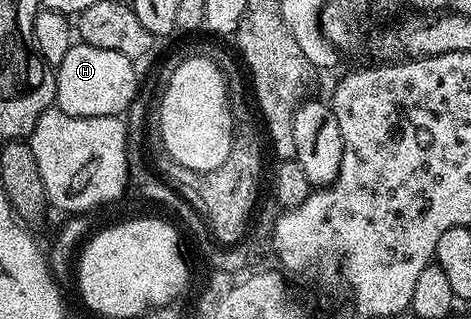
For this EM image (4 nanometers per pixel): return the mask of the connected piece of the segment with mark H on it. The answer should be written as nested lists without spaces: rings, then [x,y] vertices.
[[[73,42],[70,53],[55,68],[55,106],[70,117],[123,116],[138,94],[136,67],[133,60],[114,53],[114,49],[94,49],[89,43]]]

